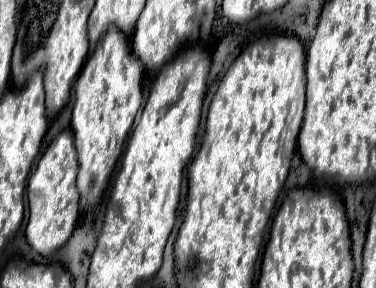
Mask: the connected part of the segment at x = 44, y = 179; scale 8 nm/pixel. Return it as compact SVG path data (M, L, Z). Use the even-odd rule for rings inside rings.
M67 129L51 141L51 145L39 159L35 173L27 183L29 223L25 229L25 237L29 247L43 257L63 247L69 241L73 229L77 227L79 221L79 191L75 187L77 171L79 171L79 163L75 153L75 139L73 133Z

